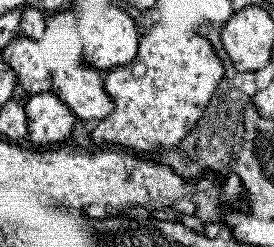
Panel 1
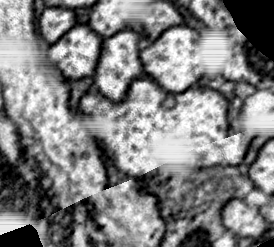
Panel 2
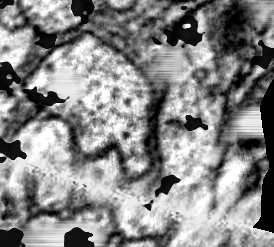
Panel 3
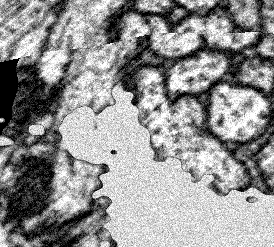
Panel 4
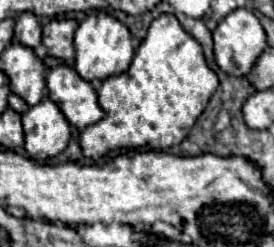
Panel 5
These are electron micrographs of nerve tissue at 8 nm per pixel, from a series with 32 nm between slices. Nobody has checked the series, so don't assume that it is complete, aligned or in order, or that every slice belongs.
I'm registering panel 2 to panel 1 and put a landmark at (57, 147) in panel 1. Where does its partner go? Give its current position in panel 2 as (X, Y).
(60, 75)

